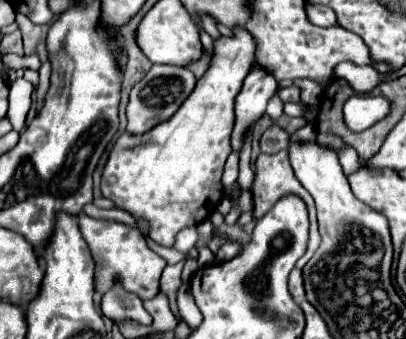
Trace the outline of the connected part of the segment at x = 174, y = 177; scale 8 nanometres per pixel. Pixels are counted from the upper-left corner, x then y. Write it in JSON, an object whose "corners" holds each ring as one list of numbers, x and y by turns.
{"corners":[[234,26,232,36,220,36,218,40,214,40,212,60,206,74,198,78,192,94,184,100,180,110,170,120,158,124,156,128,152,128,152,132,146,132,146,136,122,134,112,146,110,158,102,172,102,182,100,182,102,196,112,200,116,208,126,210,132,216,138,216,144,222,148,222,150,238,156,244,172,246,180,230,204,222,210,216,210,212,214,212,214,208,220,204,224,196,222,170,232,150,230,134,234,128,234,100,254,62,256,62,254,36,244,26]]}

